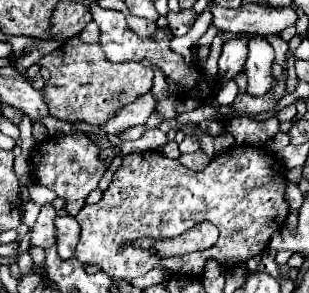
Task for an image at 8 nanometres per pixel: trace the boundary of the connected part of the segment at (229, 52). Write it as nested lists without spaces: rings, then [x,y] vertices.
[[[248,35],[232,37],[232,39],[224,41],[222,57],[220,57],[220,63],[218,63],[220,79],[228,81],[228,79],[232,79],[232,75],[244,71],[244,63],[246,63],[246,55],[248,55],[246,43],[248,43]]]

